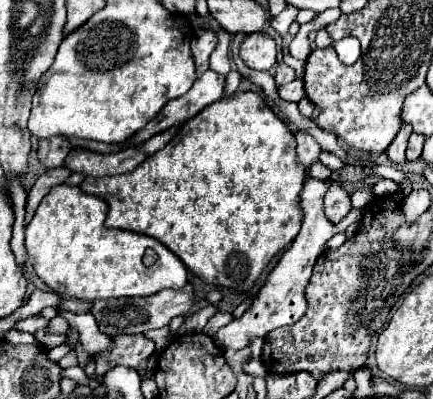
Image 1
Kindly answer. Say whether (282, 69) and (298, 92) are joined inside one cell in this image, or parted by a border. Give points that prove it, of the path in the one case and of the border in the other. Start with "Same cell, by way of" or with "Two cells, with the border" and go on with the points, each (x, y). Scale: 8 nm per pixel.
Two cells, with the border (279, 87), (288, 84), (289, 82), (292, 82), (296, 79)

